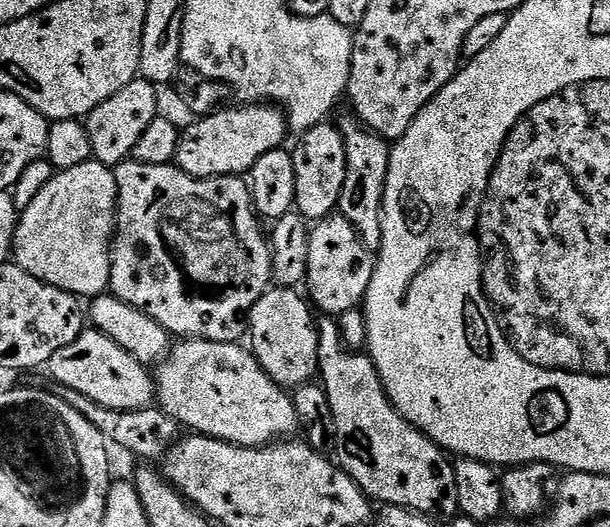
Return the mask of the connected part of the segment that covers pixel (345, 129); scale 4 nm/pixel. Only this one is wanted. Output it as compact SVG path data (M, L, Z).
M348 116L336 118L335 121L345 140L345 154L347 155L347 179L343 183L339 212L347 219L347 223L351 223L351 227L355 227L359 239L363 239L363 247L367 247L367 251L376 255L380 253L383 243L381 212L391 145L384 137L378 137L377 134L366 129L356 116Z

